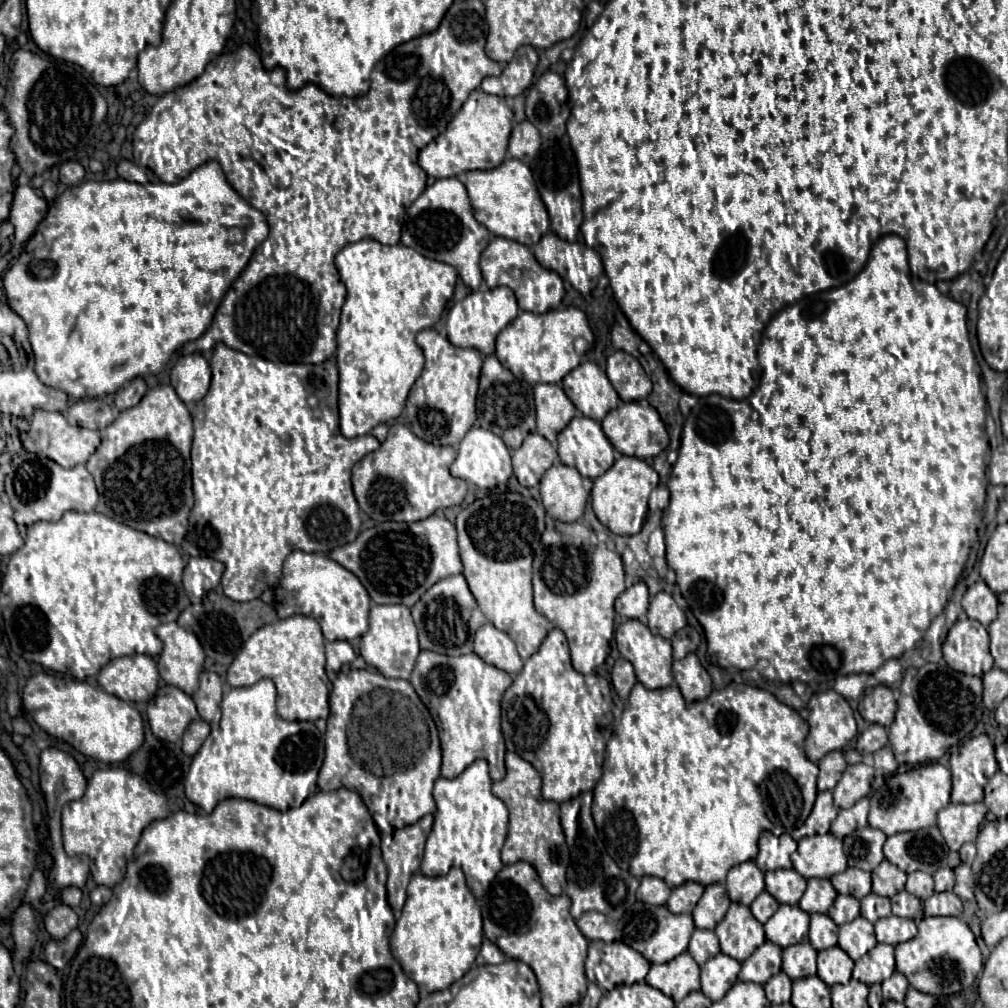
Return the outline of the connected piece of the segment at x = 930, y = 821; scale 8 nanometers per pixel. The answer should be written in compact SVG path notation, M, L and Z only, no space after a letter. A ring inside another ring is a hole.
M939 762L913 768L905 774L895 774L873 794L873 814L869 814L869 826L885 832L887 836L933 826L937 812L951 802L949 794L951 772Z

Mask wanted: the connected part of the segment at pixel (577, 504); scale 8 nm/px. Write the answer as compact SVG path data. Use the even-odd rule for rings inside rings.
M565 464L549 468L539 484L547 514L561 522L575 522L583 516L592 487L593 480Z

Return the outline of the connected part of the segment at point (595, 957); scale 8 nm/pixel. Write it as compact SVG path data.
M591 942L585 962L587 978L601 990L613 990L617 984L635 984L645 980L651 964L623 942Z

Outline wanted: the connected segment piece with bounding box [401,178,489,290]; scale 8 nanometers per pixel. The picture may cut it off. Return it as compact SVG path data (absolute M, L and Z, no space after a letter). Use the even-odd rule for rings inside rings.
M441 178L423 190L423 194L407 208L407 220L401 232L401 244L419 254L451 264L457 268L461 280L471 290L479 290L483 278L479 270L479 256L489 244L489 230L473 218L467 190L457 178Z

